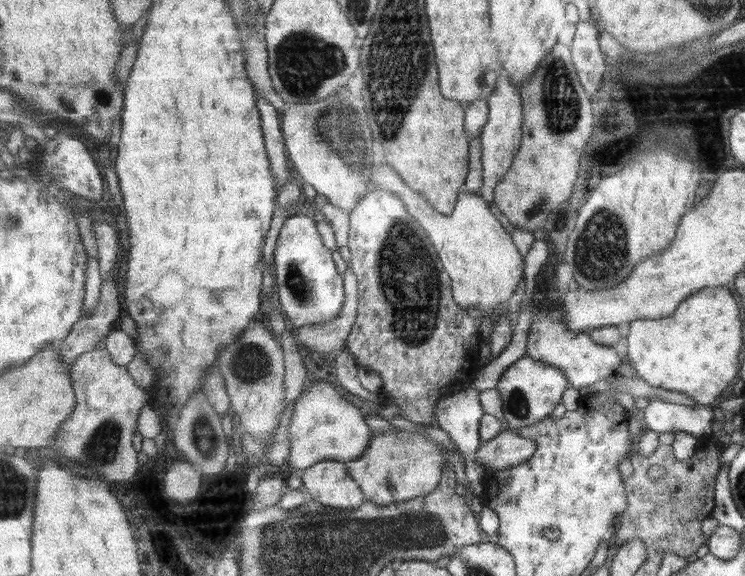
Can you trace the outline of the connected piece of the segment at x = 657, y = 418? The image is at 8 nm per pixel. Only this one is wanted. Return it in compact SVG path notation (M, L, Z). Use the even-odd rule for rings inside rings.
M658 398L649 399L649 403L641 409L640 419L644 429L653 432L686 432L699 440L710 436L713 407L710 405L675 404Z

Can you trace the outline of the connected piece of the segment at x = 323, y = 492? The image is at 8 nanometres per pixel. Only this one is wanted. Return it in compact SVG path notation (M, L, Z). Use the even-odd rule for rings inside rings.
M323 461L311 466L305 469L302 481L312 501L319 501L332 508L357 510L366 498L344 462Z

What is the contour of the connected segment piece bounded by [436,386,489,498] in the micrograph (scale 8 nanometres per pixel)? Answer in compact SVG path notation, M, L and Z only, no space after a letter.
M469 386L461 391L456 391L451 395L446 395L438 403L438 411L436 412L438 418L438 426L451 438L452 442L459 448L460 452L465 456L464 469L466 471L467 479L473 488L474 496L478 498L482 495L486 487L486 476L488 471L479 465L476 460L476 452L479 445L482 443L480 435L480 424L482 416L486 413L480 401L481 391Z

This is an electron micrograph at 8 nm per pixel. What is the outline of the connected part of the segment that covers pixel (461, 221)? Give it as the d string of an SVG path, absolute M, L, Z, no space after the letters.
M387 164L383 168L375 166L373 186L375 190L383 188L401 194L401 198L405 198L405 206L409 206L409 214L421 224L425 232L429 232L433 242L437 242L445 270L453 278L457 304L465 308L480 308L485 312L498 308L500 304L507 304L509 298L513 298L521 278L525 277L526 262L521 258L509 226L497 220L497 216L489 208L490 204L482 197L462 190L453 215L441 214L427 202L425 196L411 190L403 182L403 178Z

